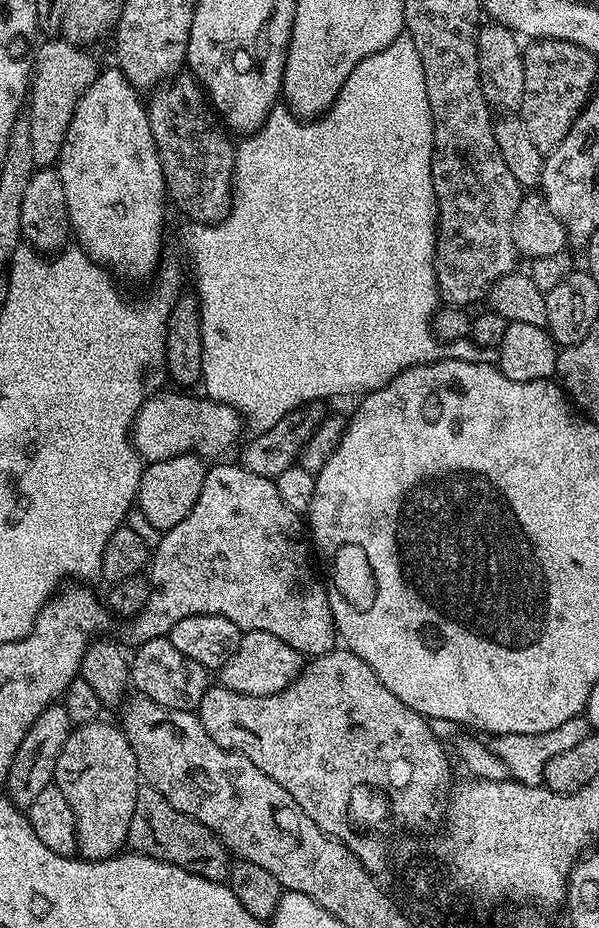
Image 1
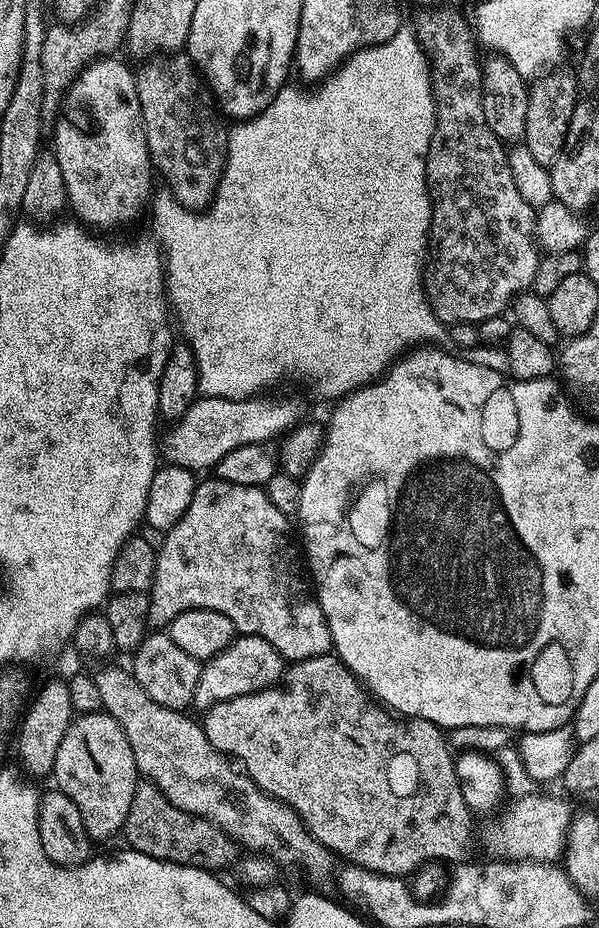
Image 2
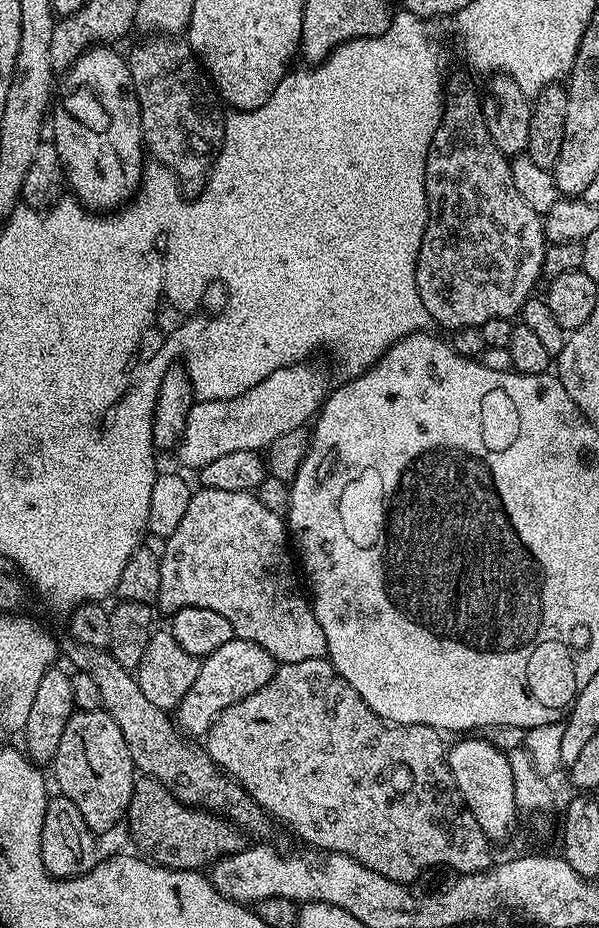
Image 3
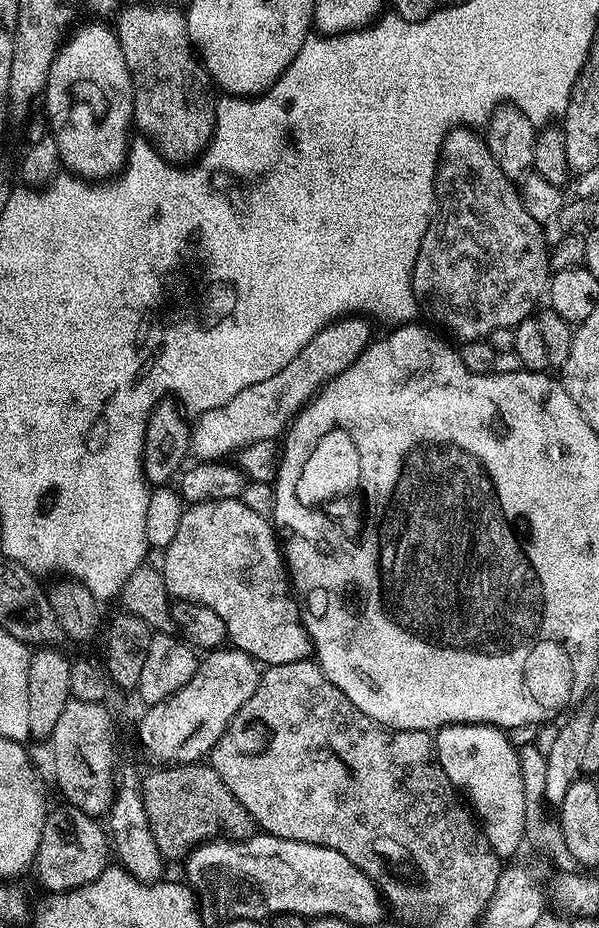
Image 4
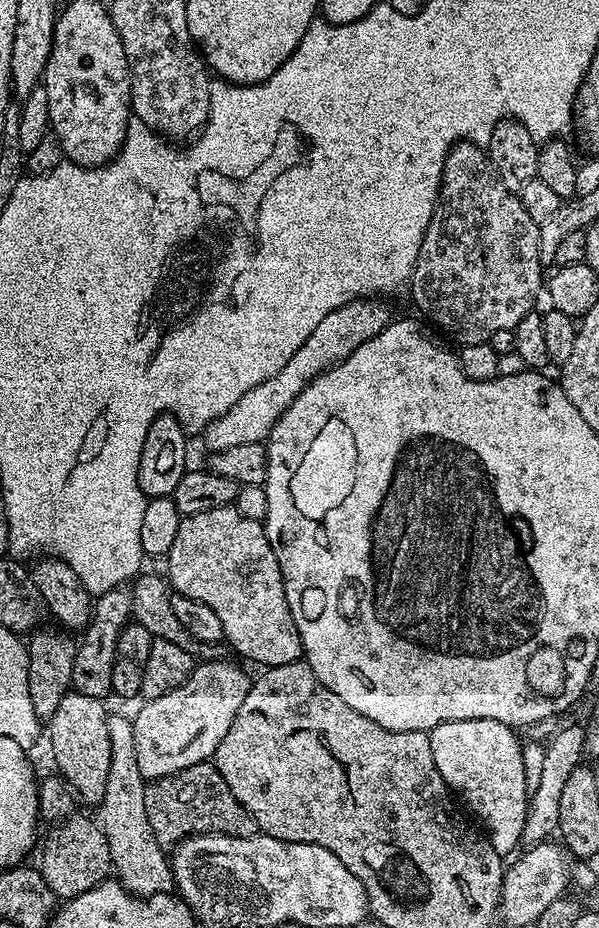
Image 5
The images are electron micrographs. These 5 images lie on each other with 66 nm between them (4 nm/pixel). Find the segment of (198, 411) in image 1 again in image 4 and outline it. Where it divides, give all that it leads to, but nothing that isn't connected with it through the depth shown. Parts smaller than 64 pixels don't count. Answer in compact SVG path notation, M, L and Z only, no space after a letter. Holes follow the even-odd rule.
M357 315L347 316L327 324L278 374L266 378L263 382L254 382L254 386L246 386L230 402L218 406L214 410L199 413L190 428L190 452L197 461L224 460L231 454L254 442L276 440L295 420L296 415L312 402L316 393L328 384L342 370L349 368L364 353L373 339L373 325L367 319Z

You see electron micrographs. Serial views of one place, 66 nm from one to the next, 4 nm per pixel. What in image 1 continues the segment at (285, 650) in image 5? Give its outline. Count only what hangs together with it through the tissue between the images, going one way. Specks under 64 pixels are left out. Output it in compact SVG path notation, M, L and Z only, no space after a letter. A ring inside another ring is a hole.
M233 462L233 464L216 464L213 468L211 465L204 473L204 481L202 482L202 490L198 494L198 502L194 502L190 514L186 514L186 518L182 518L182 522L178 522L178 526L167 529L161 536L164 537L161 538L160 545L157 548L155 545L150 556L150 573L152 572L152 576L150 575L148 604L130 620L132 636L136 639L136 642L159 640L167 637L170 629L178 622L182 622L182 618L190 618L198 614L218 614L222 618L230 618L230 622L234 622L234 626L238 626L244 632L274 634L278 638L282 638L282 642L294 646L294 650L298 650L308 658L321 656L337 647L338 633L332 607L328 601L328 588L325 585L320 585L320 580L312 573L312 564L308 561L310 544L306 539L305 521L302 519L301 513L290 510L290 506L286 506L286 502L282 502L282 498L279 497L276 489L275 480L262 478L262 474L250 474L250 470L246 470L236 462Z

